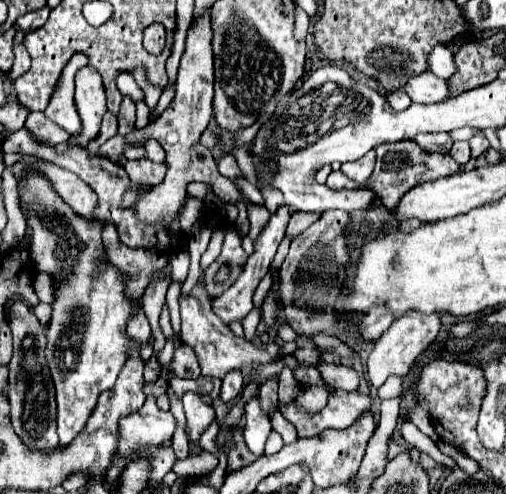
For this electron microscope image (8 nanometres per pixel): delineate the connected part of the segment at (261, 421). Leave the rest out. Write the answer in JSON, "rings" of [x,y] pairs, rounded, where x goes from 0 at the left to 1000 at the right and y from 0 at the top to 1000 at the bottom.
{"rings":[[[506,804],[486,820],[482,844],[486,844],[486,868],[482,868],[486,901],[514,929],[522,921],[526,889],[530,889],[530,881],[538,872],[534,844],[530,840],[518,840],[518,828],[510,824]]]}

